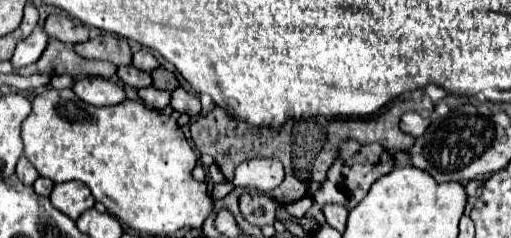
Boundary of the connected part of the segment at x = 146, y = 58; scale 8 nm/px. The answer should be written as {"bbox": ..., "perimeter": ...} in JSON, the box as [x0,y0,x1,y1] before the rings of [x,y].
{"bbox":[133,47,159,71],"perimeter":[[[147,47],[139,49],[135,55],[133,55],[133,67],[137,69],[143,69],[143,71],[153,71],[159,67],[159,61],[155,59],[153,51],[149,51]]]}

